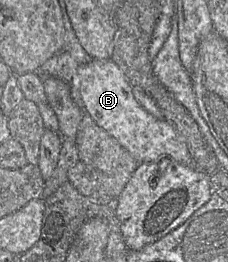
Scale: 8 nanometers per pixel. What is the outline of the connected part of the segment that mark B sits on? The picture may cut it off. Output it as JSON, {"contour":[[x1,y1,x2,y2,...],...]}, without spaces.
{"contour":[[91,59,80,65,77,73,83,110,139,163,168,157,187,167,198,169,186,143,175,129,166,120,152,116,136,101,131,85,112,59]]}

